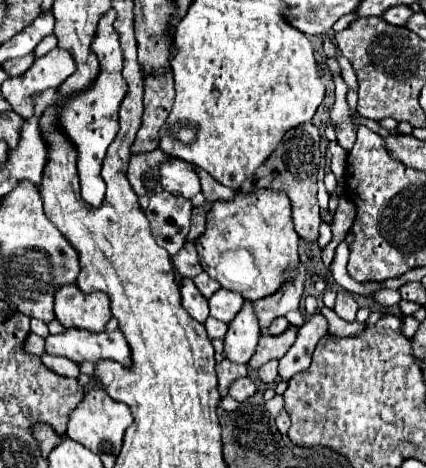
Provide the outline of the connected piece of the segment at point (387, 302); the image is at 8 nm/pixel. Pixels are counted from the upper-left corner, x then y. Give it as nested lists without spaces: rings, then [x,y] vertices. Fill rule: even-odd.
[[[380,290],[380,292],[374,296],[374,300],[376,300],[378,304],[382,304],[382,306],[394,306],[394,304],[400,302],[400,294],[398,294],[398,290]]]

